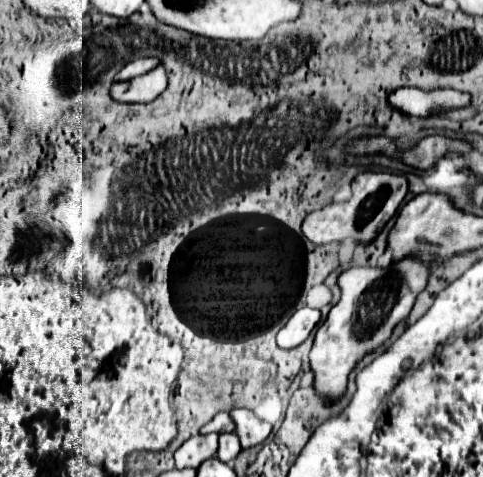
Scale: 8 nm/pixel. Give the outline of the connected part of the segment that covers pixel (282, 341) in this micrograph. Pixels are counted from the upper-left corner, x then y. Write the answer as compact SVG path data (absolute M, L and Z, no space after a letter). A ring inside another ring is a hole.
M303 307L295 311L293 317L287 321L287 325L277 333L277 345L281 349L293 349L301 345L313 331L313 327L319 323L319 319L321 319L321 313L317 309Z

